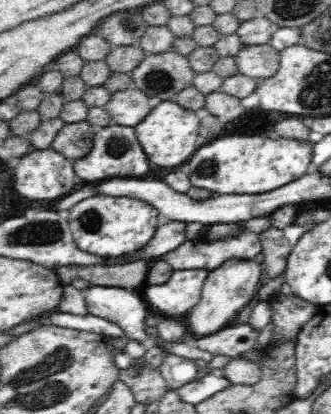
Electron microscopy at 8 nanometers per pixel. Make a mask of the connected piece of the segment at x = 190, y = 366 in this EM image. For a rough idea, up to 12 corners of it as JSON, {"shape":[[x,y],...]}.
{"shape":[[171,354],[159,369],[168,387],[178,390],[207,375],[224,375],[208,369],[201,360]]}

